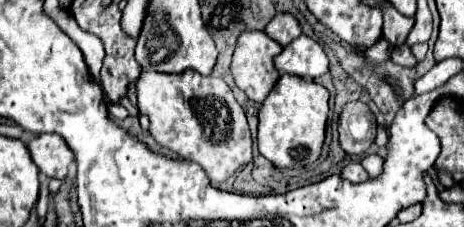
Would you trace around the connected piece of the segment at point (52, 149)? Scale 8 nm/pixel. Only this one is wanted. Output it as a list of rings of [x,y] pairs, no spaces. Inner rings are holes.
[[[39,134],[29,142],[29,152],[37,168],[49,176],[65,180],[71,162],[75,162],[73,150],[57,134]]]

